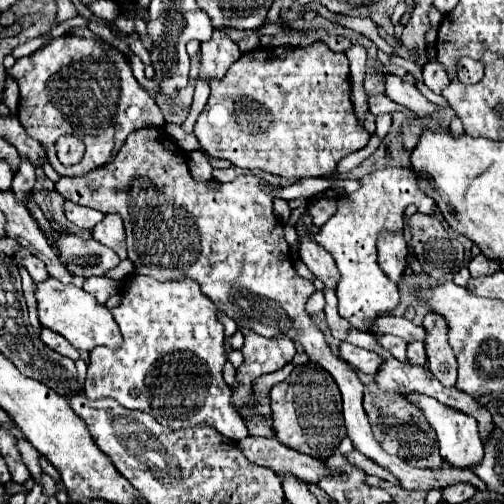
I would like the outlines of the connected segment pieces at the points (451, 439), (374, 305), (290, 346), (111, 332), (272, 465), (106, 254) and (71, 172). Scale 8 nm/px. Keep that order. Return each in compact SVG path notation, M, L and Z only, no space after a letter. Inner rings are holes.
M414 394L408 400L426 414L428 422L436 430L438 444L440 444L440 456L448 464L452 464L456 468L470 468L470 466L478 466L478 462L482 462L482 450L484 450L484 446L482 446L482 440L478 436L478 424L474 422L472 416L466 416L466 414L462 414L458 410L452 410L452 408L440 404L438 400L434 400L434 398L426 398L426 396Z
M382 168L360 180L360 190L338 198L338 212L314 234L324 250L328 250L342 274L338 282L338 312L358 330L368 330L368 322L380 312L394 310L398 304L398 287L381 270L375 267L378 232L402 230L402 214L406 206L416 204L418 212L432 214L434 200L418 188L418 176L408 168Z
M242 330L244 332L244 346L242 346L242 354L244 354L244 362L242 366L236 370L236 382L238 386L232 390L232 402L236 406L236 410L240 412L240 416L248 416L248 414L254 414L254 416L260 416L264 418L266 422L272 420L272 412L270 412L270 400L264 398L264 400L258 400L254 396L254 380L262 374L272 374L280 368L284 368L296 354L296 348L294 348L294 342L290 338L262 338L258 334L254 334L252 330ZM244 406L248 406L250 410L244 410Z
M48 278L46 282L34 284L34 296L36 296L36 310L38 310L38 320L42 328L58 332L78 350L90 352L96 346L114 348L122 344L122 336L118 332L118 326L114 324L110 310L106 306L100 306L94 300L94 296L90 296L82 288L76 288L74 284L62 284L54 278Z
M246 436L236 442L236 448L240 448L250 462L270 468L276 474L294 474L310 484L318 484L320 478L328 476L326 464L322 460L290 450L282 446L276 438Z
M58 234L54 246L60 262L72 276L102 276L120 264L120 258L112 248L96 240L82 240L76 234Z
M78 36L54 38L50 44L30 54L28 58L16 60L16 64L6 72L6 76L12 76L20 88L20 122L26 134L46 146L50 166L60 176L84 176L98 166L106 166L118 154L126 136L132 130L140 130L148 126L156 126L156 128L164 126L164 116L160 108L150 98L150 94L136 82L128 58L110 44L98 44L96 40L78 38ZM64 134L76 134L86 144L86 154L82 162L76 166L62 166L60 160L56 158L54 144Z

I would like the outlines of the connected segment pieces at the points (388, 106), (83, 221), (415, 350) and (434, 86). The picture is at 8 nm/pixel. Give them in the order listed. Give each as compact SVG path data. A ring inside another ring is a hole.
M380 94L380 96L370 96L368 98L368 104L370 104L370 112L372 114L392 114L392 112L401 111L409 118L415 118L416 115L408 110L407 108L404 108L403 106L398 106L396 102L392 102L388 96L384 96L384 94Z
M70 200L64 202L64 214L70 222L74 222L78 228L86 228L86 230L92 230L98 222L102 222L104 214L94 210L94 208L86 208L86 206L80 206L80 204L74 204Z
M410 342L410 344L408 344L408 358L410 358L410 364L422 366L422 364L426 362L424 344L422 344L422 342Z
M432 60L432 62L428 62L428 64L424 66L422 78L424 78L424 84L426 84L434 94L440 94L442 88L450 84L450 78L448 78L446 70L444 70L436 60Z

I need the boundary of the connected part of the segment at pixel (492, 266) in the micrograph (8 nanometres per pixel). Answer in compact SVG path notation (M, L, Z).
M478 254L470 264L468 264L468 270L472 274L472 278L478 278L478 276L490 276L494 272L500 270L500 264L496 260L488 260L484 254Z

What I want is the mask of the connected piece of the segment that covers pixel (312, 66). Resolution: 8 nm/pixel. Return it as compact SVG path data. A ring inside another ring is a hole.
M320 40L306 48L282 46L246 52L228 68L222 80L212 80L210 88L212 92L194 126L194 136L210 156L226 158L242 170L262 170L288 180L328 176L344 156L364 148L370 140L370 134L358 128L350 102L350 62L346 54L332 52Z

